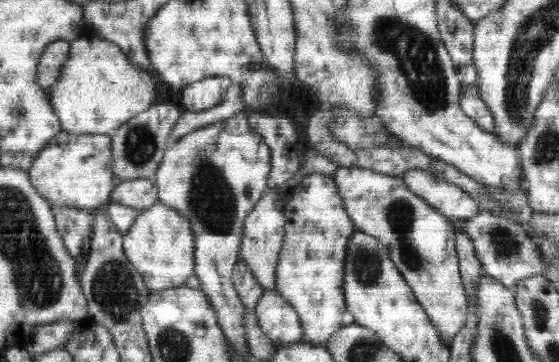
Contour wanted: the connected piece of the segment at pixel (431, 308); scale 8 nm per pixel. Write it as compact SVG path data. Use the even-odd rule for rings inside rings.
M339 167L332 179L344 209L357 231L381 241L401 272L414 297L421 304L429 323L449 345L468 318L467 295L456 252L456 236L448 217L406 188L400 177L366 168Z

